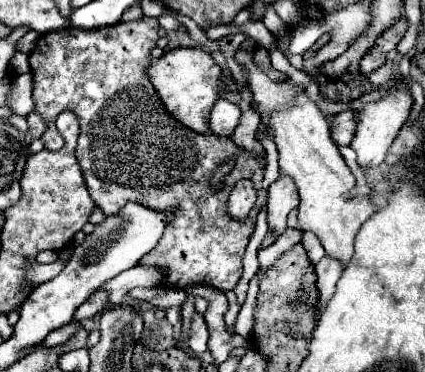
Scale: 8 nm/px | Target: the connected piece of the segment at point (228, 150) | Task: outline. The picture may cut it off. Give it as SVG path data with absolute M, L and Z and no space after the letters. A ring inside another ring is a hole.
M154 19L116 23L112 27L100 27L90 31L68 27L42 35L34 51L30 53L30 67L34 77L34 111L46 123L42 143L46 151L56 149L54 143L62 137L54 121L62 111L72 111L80 121L80 137L76 147L78 165L82 169L84 181L88 181L88 193L92 201L106 215L116 215L126 201L142 203L146 207L154 207L156 211L176 209L174 219L170 221L170 225L166 225L162 241L158 241L158 245L140 263L164 267L166 285L174 285L180 289L188 285L212 285L218 291L230 291L236 287L242 275L242 257L248 245L248 237L254 231L256 215L268 199L266 189L262 189L266 159L256 159L250 151L234 145L230 137L218 137L214 133L194 133L192 129L178 123L170 113L166 113L146 75L146 67L152 61L150 49L156 47L156 41L158 23ZM226 157L236 161L234 171L226 177L226 187L210 195L210 175L214 173L214 167L218 167L218 163L222 163L222 159ZM242 179L250 179L258 191L258 201L246 221L230 219L226 211L230 191Z

